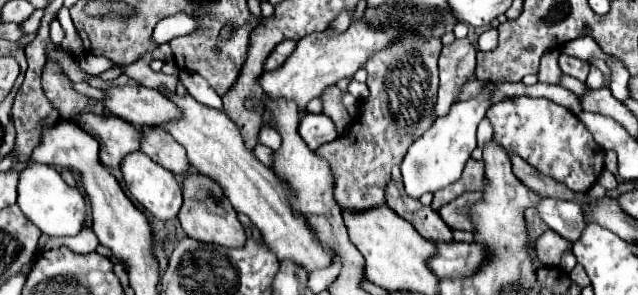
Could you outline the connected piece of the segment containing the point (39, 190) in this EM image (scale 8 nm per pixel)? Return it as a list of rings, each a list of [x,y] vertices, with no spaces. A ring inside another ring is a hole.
[[[29,163],[21,175],[17,185],[17,205],[25,213],[25,217],[35,223],[45,235],[75,235],[81,231],[85,221],[85,199],[79,189],[71,189],[55,167],[45,163]]]

